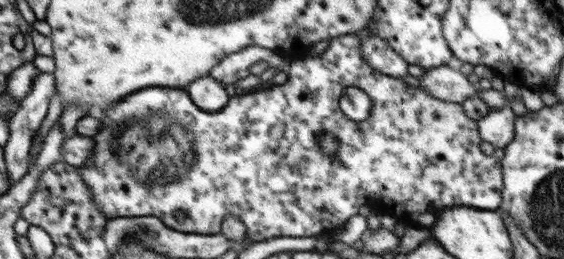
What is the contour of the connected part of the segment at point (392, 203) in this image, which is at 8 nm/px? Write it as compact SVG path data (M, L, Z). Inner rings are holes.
M341 35L329 40L328 46L318 56L308 56L290 62L286 68L287 81L285 84L275 85L263 92L245 93L233 96L228 104L219 112L203 112L199 110L191 101L189 93L185 89L175 89L171 87L150 87L145 90L137 90L130 94L130 97L123 98L121 102L111 104L107 110L99 111L97 114L102 118L101 132L93 136L93 154L90 163L84 167L78 167L78 173L83 182L86 182L92 194L92 201L99 207L99 211L107 216L107 219L118 217L139 217L153 216L159 218L165 226L176 231L183 231L191 234L214 235L221 232L221 223L229 216L239 218L247 227L248 237L254 242L264 239L277 238L280 236L305 237L317 236L319 234L330 233L338 227L343 227L348 220L359 213L361 206L371 206L373 213L378 216L389 215L396 218L398 222L408 225L431 228L437 222L439 214L443 210L453 208L453 206L467 206L479 210L497 211L502 201L502 164L497 157L483 154L480 150L481 136L479 135L477 121L467 117L461 103L444 102L421 88L413 88L403 82L403 80L390 77L379 73L365 62L360 51L360 42L354 35ZM349 86L355 86L367 93L373 108L371 116L367 120L355 122L349 120L343 110L339 108L341 94ZM321 135L333 135L339 141L337 152L326 155L319 150L319 137ZM111 152L123 162L128 162L132 168L132 174L111 174ZM181 211L185 218L177 220L175 212Z

